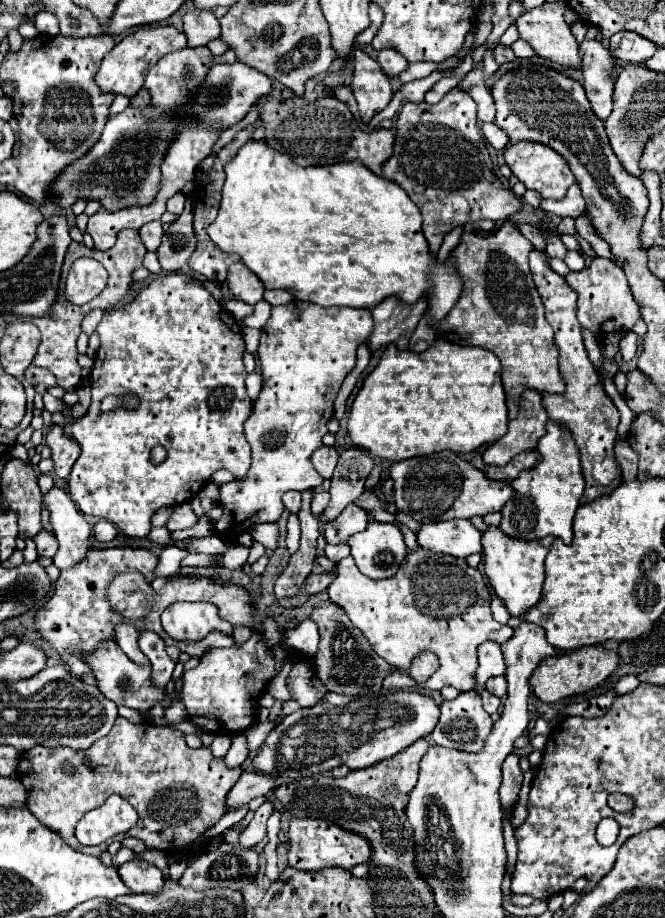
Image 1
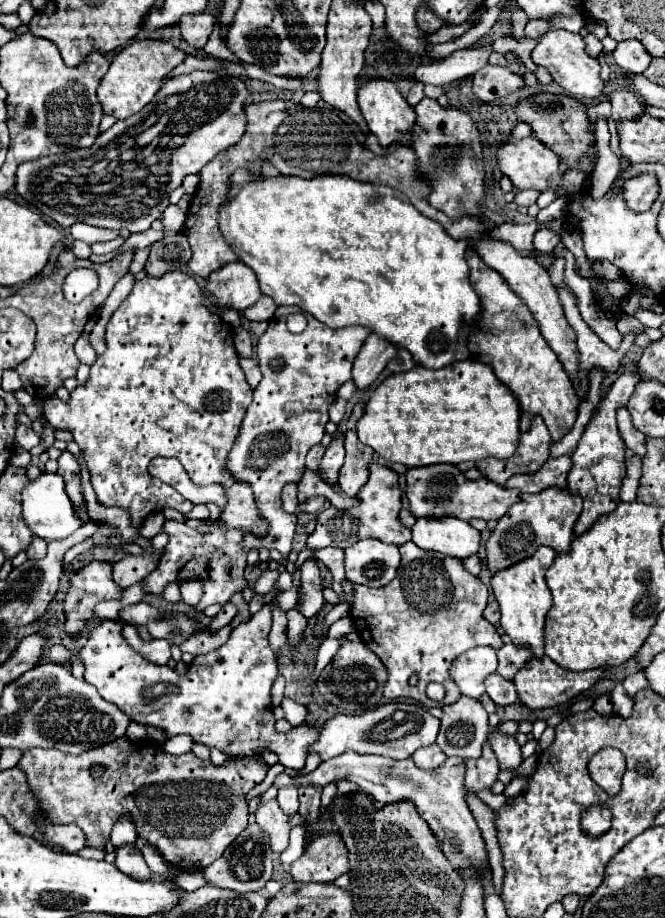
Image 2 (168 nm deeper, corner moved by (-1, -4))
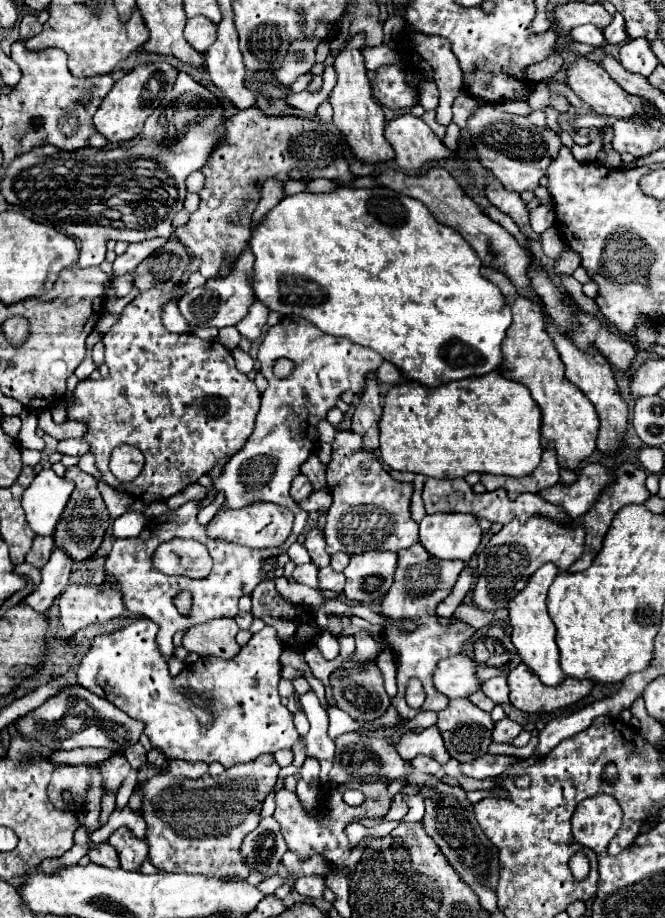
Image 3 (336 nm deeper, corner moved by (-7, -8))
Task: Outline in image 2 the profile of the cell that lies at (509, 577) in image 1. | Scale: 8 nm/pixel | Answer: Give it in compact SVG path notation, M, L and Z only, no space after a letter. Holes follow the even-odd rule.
M542 546L542 548L538 548L538 552L532 558L520 560L520 562L516 562L504 570L498 570L490 580L496 602L500 604L500 614L502 614L500 626L512 638L512 642L530 646L532 654L536 658L544 656L544 618L552 606L552 594L546 586L544 574L552 566L554 556L556 556L556 552L552 548ZM540 558L548 560L548 562L542 562Z

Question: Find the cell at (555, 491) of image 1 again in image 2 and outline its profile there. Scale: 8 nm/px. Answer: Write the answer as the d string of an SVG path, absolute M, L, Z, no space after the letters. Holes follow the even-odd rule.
M546 488L538 494L522 494L520 502L514 504L506 516L498 520L496 530L486 542L486 564L490 574L524 560L536 552L538 546L550 546L556 552L570 552L570 542L574 536L574 524L582 512L582 496L572 494L568 488Z

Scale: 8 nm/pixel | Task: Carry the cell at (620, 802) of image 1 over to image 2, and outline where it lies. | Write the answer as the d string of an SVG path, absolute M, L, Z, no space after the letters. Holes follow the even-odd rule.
M604 748L590 760L588 768L590 768L590 776L594 778L594 782L600 788L604 788L608 796L614 798L618 790L622 788L622 776L624 776L622 752L614 748Z

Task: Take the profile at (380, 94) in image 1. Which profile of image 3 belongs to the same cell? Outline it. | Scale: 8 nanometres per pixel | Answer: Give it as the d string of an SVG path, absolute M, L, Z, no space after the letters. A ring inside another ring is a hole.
M412 114L390 120L386 126L386 140L392 144L396 164L404 172L416 172L430 160L438 162L450 158L450 152L442 140L422 118L414 118Z

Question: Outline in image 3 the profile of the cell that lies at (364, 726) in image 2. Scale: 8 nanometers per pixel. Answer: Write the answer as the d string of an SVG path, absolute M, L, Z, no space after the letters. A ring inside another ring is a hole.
M430 726L430 728L422 730L420 734L406 732L400 738L400 744L396 744L394 748L398 750L398 754L404 760L412 760L418 754L426 754L426 756L434 758L438 764L446 764L450 760L450 754L448 754L444 740L442 740L436 726Z

